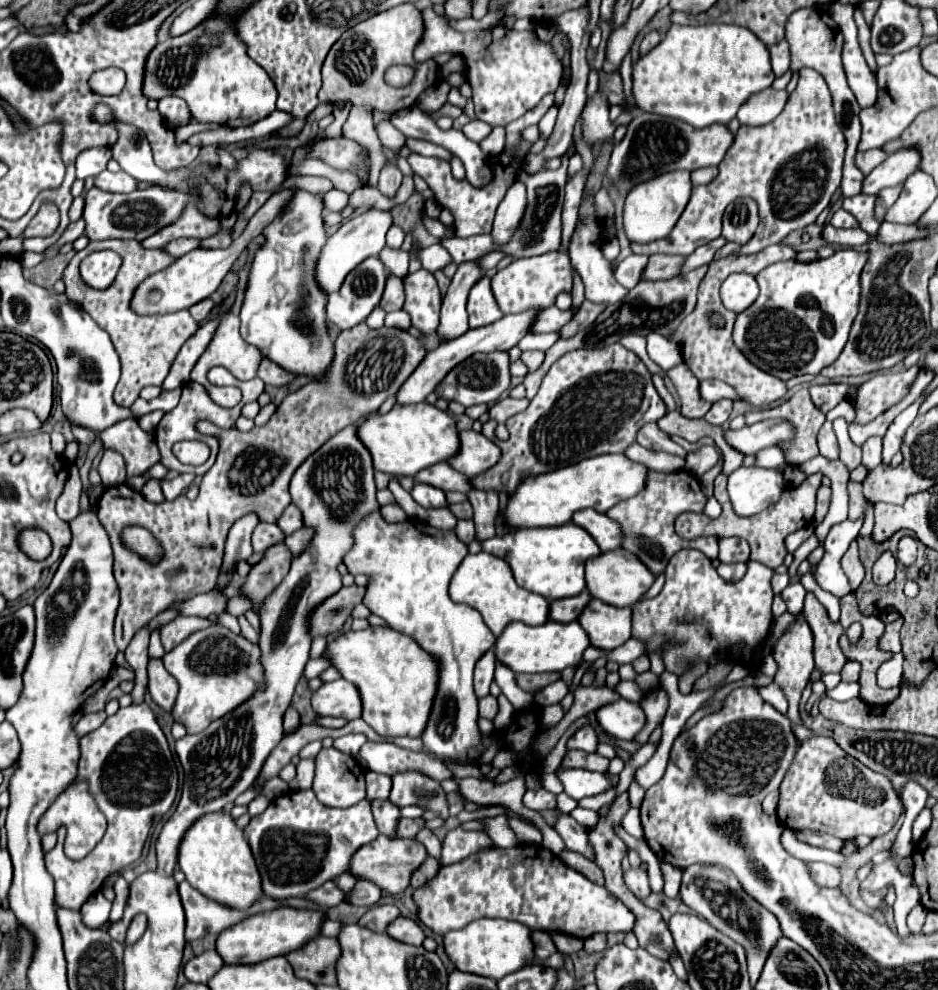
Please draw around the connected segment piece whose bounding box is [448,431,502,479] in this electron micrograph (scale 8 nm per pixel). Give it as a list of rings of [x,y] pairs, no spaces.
[[[460,431],[460,451],[448,463],[456,471],[474,479],[474,475],[480,475],[482,471],[488,471],[494,463],[498,463],[500,455],[502,451],[498,451],[498,447],[482,433]]]

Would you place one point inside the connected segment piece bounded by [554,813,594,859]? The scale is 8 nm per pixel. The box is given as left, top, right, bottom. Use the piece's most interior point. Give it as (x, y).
(574, 835)

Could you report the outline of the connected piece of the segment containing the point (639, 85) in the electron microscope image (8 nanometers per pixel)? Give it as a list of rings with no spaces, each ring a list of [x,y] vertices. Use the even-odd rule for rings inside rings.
[[[672,25],[664,39],[646,55],[638,59],[632,71],[632,95],[638,105],[638,109],[682,119],[684,123],[690,123],[692,127],[708,127],[714,123],[728,125],[734,117],[740,105],[744,105],[750,95],[760,93],[768,89],[774,81],[774,73],[770,67],[770,55],[766,45],[752,35],[746,27],[738,25],[700,25],[700,27],[684,27],[684,25]]]

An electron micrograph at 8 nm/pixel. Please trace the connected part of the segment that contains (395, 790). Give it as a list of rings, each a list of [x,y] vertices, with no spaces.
[[[414,771],[392,777],[390,801],[400,809],[406,805],[428,805],[430,811],[438,811],[442,819],[448,819],[446,793],[442,791],[440,783]]]

